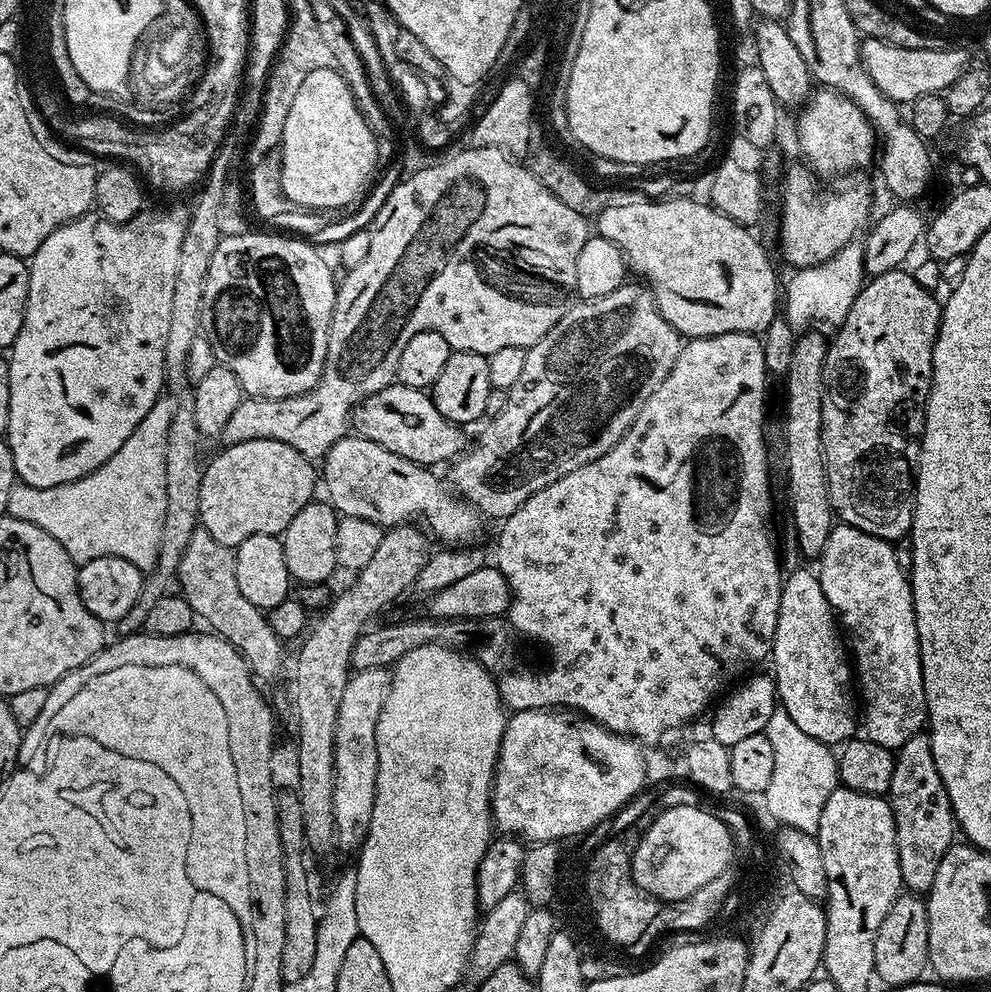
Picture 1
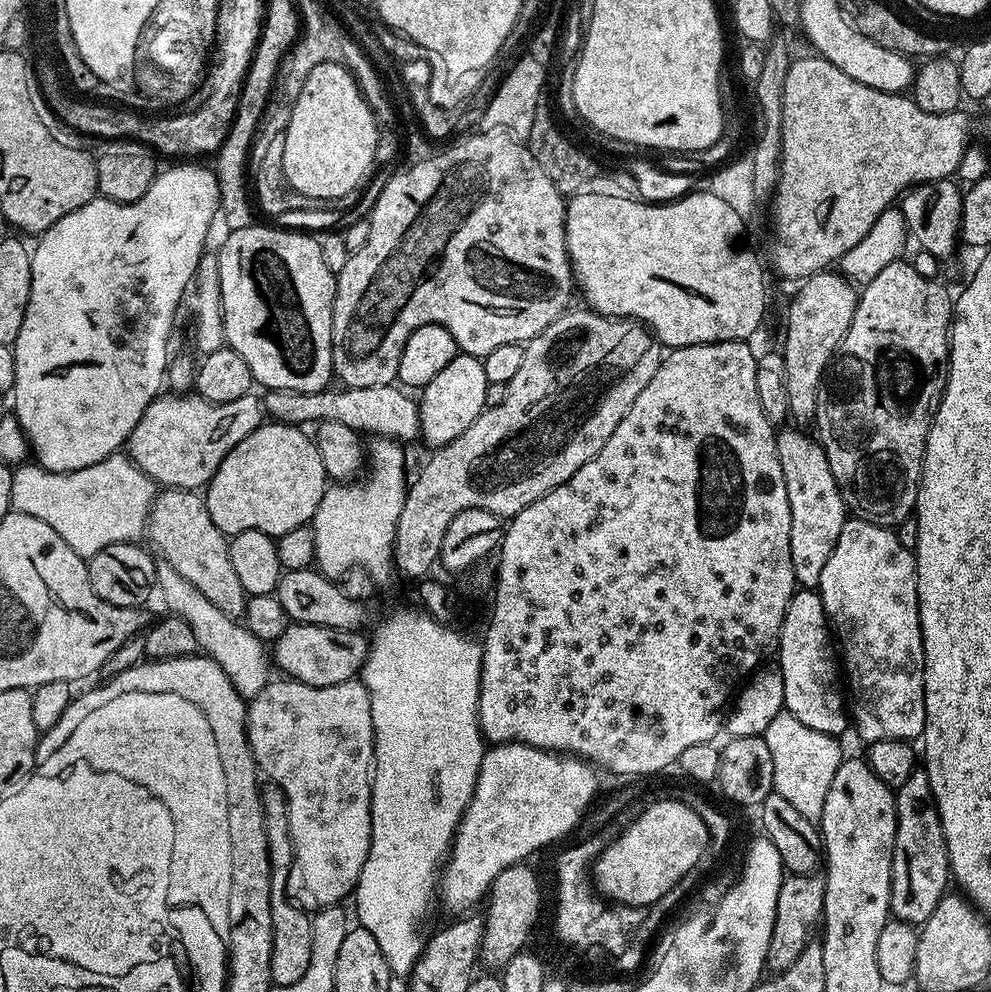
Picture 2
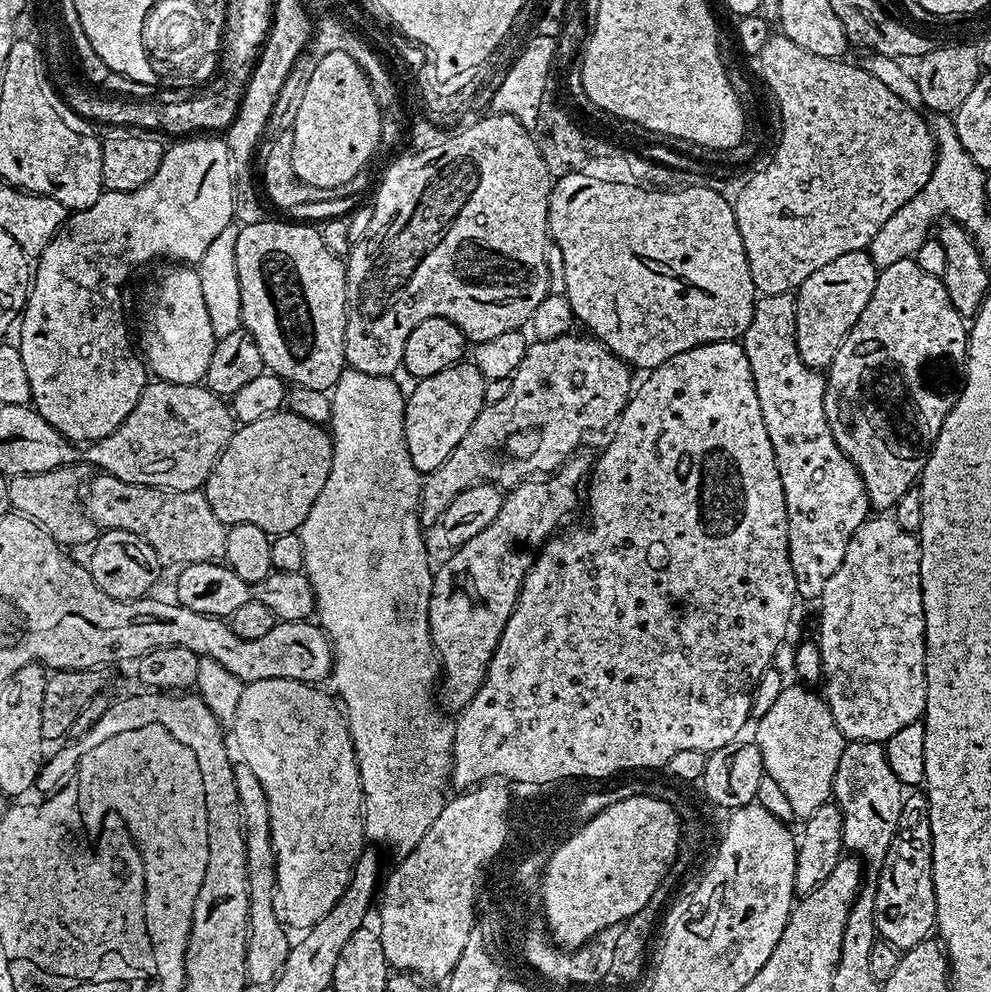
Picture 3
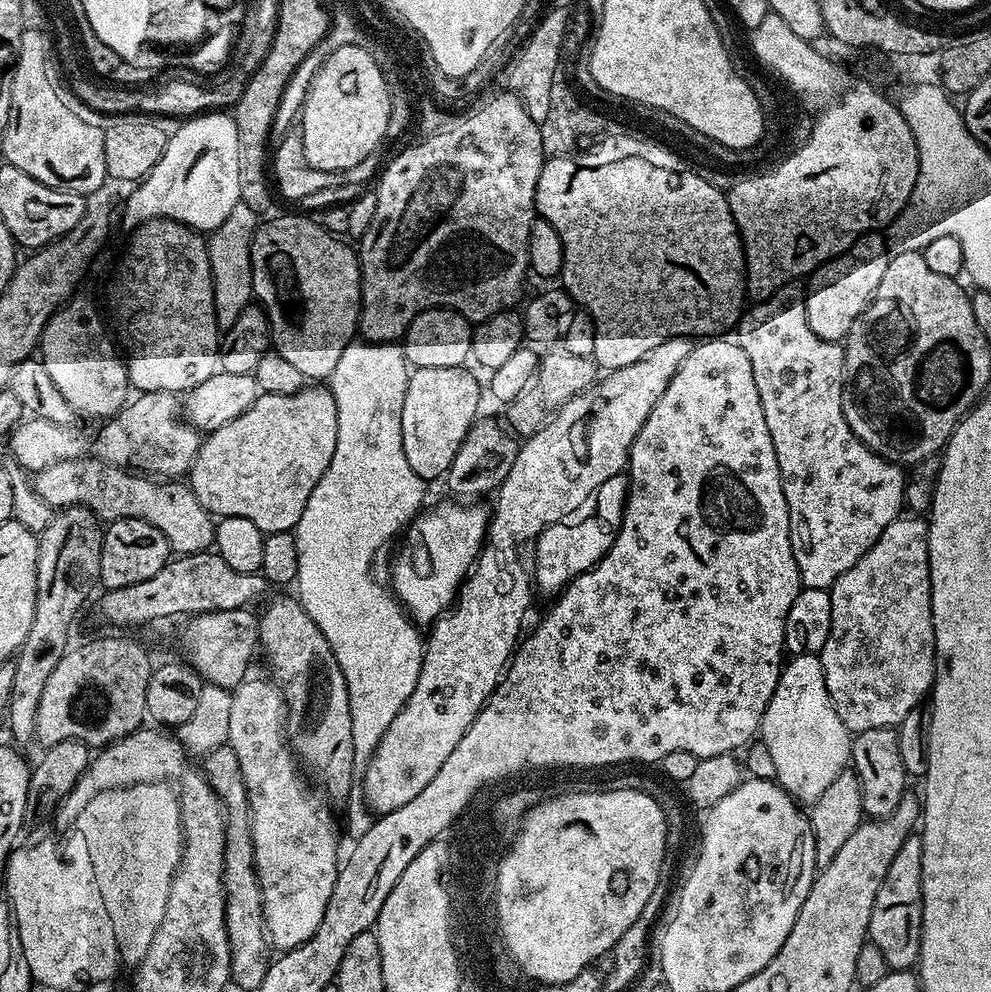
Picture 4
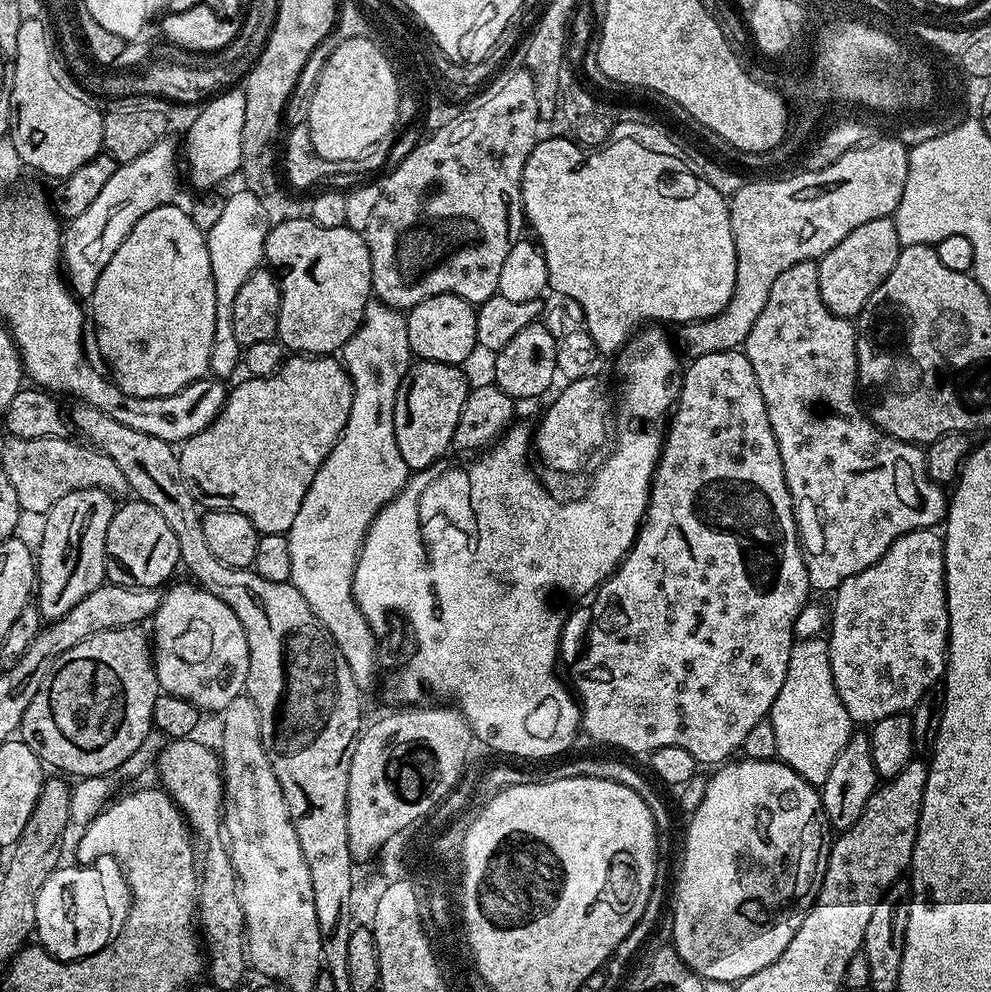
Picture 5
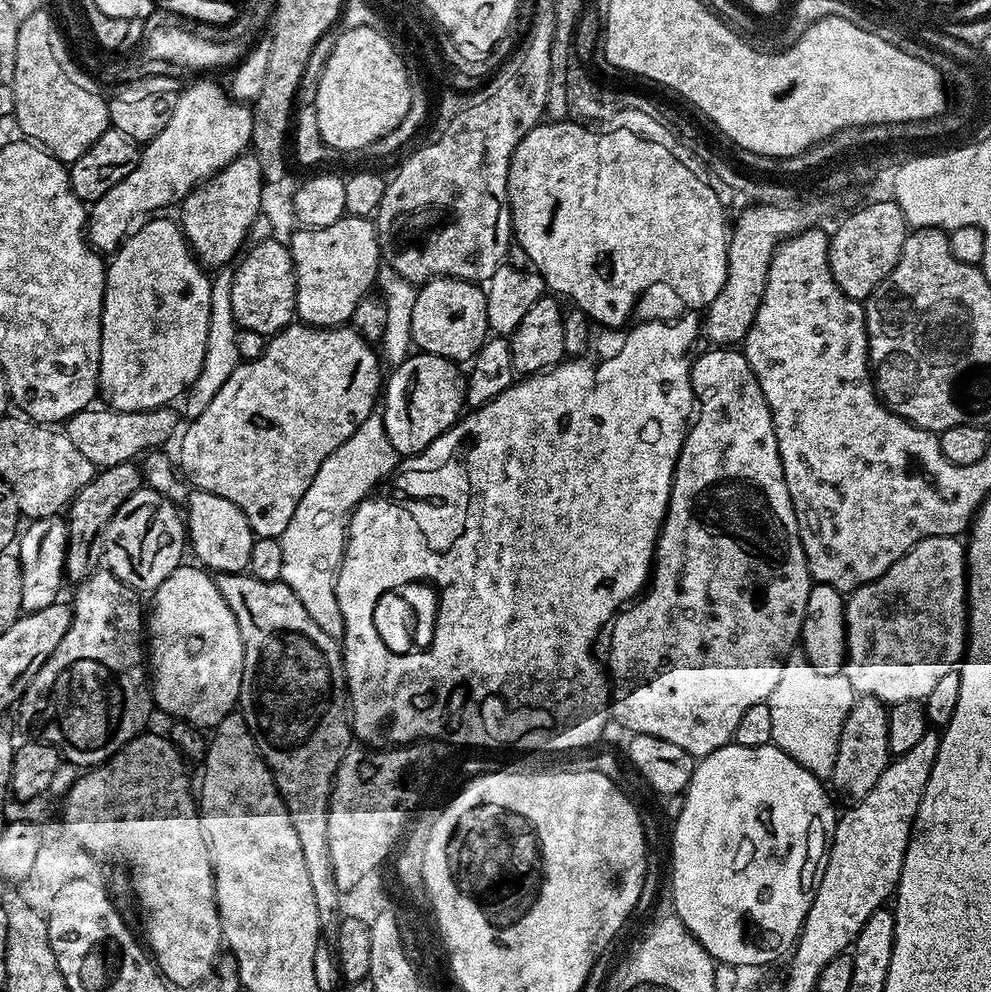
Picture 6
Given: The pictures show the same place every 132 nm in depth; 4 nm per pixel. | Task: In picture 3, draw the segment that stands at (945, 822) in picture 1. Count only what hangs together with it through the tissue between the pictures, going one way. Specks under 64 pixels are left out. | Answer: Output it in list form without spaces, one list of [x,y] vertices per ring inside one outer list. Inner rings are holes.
[[[916,790],[905,795],[890,850],[886,850],[886,858],[878,865],[877,872],[880,872],[874,877],[874,923],[877,937],[901,950],[913,948],[929,939],[936,926],[936,899],[932,873],[930,806],[923,791]]]

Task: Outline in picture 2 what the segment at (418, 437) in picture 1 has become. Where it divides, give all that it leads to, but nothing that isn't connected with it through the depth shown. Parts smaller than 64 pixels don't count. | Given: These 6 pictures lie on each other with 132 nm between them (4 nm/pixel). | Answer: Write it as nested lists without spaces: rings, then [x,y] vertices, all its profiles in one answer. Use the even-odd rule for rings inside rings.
[[[395,383],[383,384],[382,386],[366,386],[365,388],[346,388],[343,386],[337,387],[337,392],[332,392],[333,390],[325,390],[323,392],[296,392],[292,390],[278,391],[276,389],[271,389],[267,391],[262,398],[262,403],[264,405],[265,413],[272,417],[275,421],[282,423],[286,426],[305,426],[304,424],[315,425],[317,422],[323,422],[329,420],[330,422],[342,422],[342,426],[350,426],[356,432],[361,434],[367,434],[367,432],[373,432],[371,435],[376,438],[387,438],[389,440],[395,440],[397,442],[405,442],[404,440],[417,439],[420,436],[420,405],[415,399],[411,400],[409,393],[405,391],[403,387],[397,386]]]

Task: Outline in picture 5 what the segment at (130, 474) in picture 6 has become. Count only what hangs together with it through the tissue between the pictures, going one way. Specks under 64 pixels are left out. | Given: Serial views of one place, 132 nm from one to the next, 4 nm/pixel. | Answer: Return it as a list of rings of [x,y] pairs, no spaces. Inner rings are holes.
[[[87,488],[74,490],[66,494],[66,498],[58,498],[54,506],[43,517],[44,529],[40,532],[40,552],[34,556],[34,603],[45,621],[60,620],[62,614],[70,614],[86,594],[98,590],[105,583],[104,551],[106,550],[106,530],[110,526],[110,518],[114,518],[118,507],[113,493],[105,488]]]

